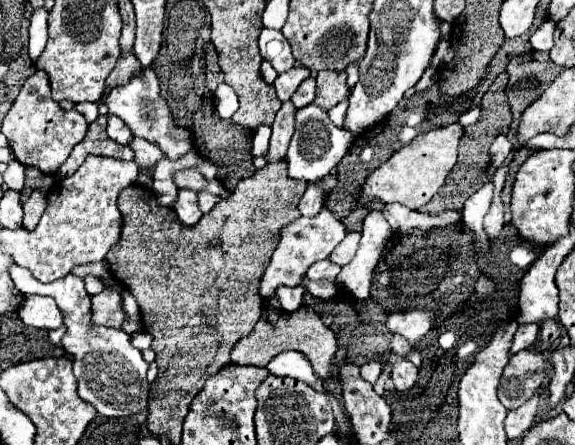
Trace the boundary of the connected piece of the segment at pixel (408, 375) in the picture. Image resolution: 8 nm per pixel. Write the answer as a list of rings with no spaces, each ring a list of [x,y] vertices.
[[[399,359],[399,361],[393,363],[391,379],[393,379],[397,391],[409,391],[409,389],[415,387],[415,383],[419,379],[419,367],[415,367],[407,359]]]

